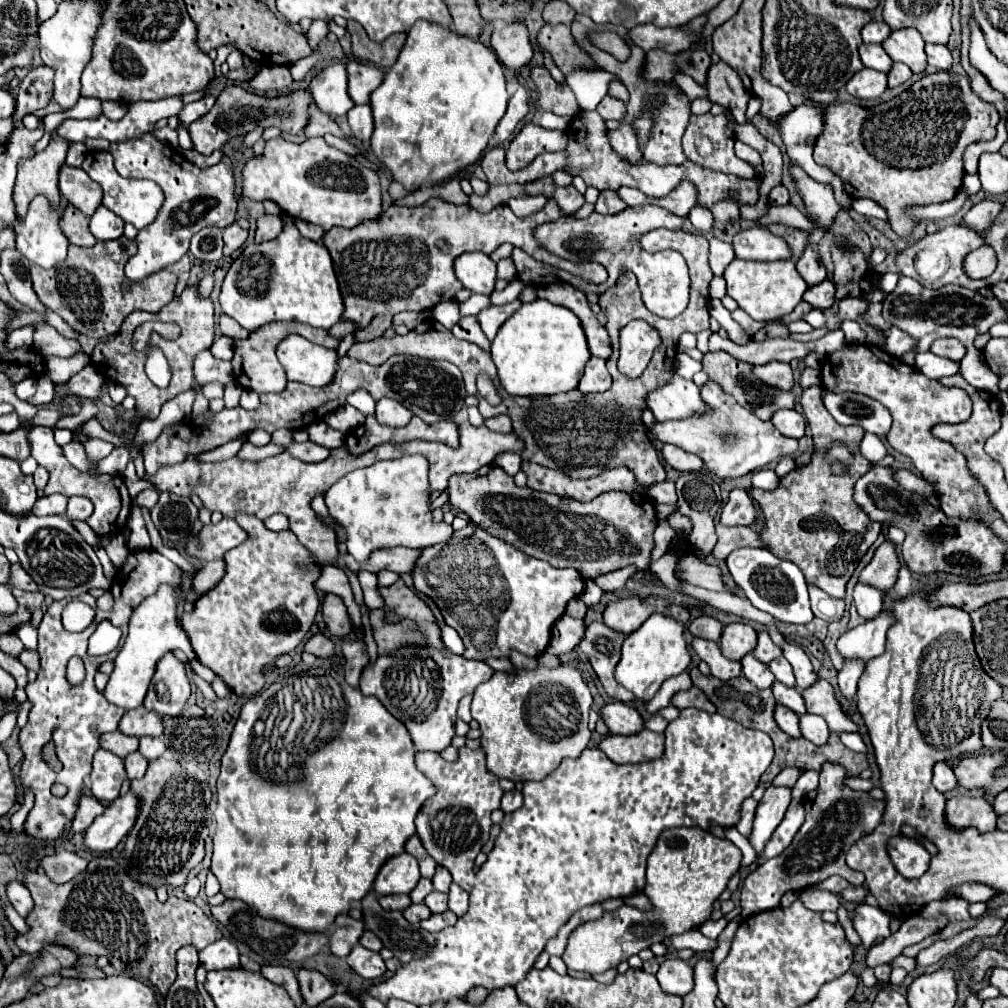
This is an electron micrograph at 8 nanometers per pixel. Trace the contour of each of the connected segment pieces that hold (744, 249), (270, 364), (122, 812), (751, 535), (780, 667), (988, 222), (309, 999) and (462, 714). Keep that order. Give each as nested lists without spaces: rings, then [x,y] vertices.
[[[752,227],[734,235],[734,253],[746,261],[776,261],[788,259],[790,247],[766,227]]]
[[[272,323],[272,325],[264,325],[264,329],[256,329],[256,333],[250,333],[248,339],[232,339],[232,349],[234,349],[234,357],[232,357],[232,369],[234,369],[234,379],[244,387],[244,389],[252,389],[256,393],[280,393],[288,379],[286,373],[282,369],[282,365],[276,359],[276,345],[280,343],[280,339],[284,339],[290,333],[298,333],[304,335],[308,341],[324,345],[324,347],[332,347],[336,349],[340,339],[334,339],[328,335],[328,331],[324,329],[312,329],[310,325],[300,325],[300,323]]]
[[[126,793],[112,801],[108,809],[94,819],[90,829],[84,833],[84,847],[88,851],[112,851],[132,829],[138,815],[138,797]]]
[[[716,525],[716,533],[718,533],[718,543],[716,543],[712,555],[718,561],[726,561],[726,557],[738,547],[762,547],[756,531],[750,527]]]
[[[778,657],[778,659],[774,659],[774,661],[772,661],[768,667],[770,667],[770,671],[774,673],[776,681],[784,683],[786,687],[796,687],[796,679],[794,679],[792,667],[790,667],[790,663],[788,663],[784,657]]]
[[[980,201],[978,205],[974,205],[966,215],[964,215],[964,225],[968,225],[970,229],[976,229],[976,233],[986,233],[988,227],[992,227],[996,215],[1000,213],[1002,205],[996,201]]]
[[[298,969],[296,977],[300,981],[300,991],[302,991],[304,1003],[308,1007],[316,1007],[318,1003],[326,1001],[328,997],[332,997],[336,993],[334,981],[330,977],[326,977],[326,975],[322,975],[320,971]]]
[[[466,695],[464,696],[458,706],[457,710],[457,717],[460,719],[464,719],[466,723],[470,723],[472,721],[470,706],[472,702],[472,695]]]

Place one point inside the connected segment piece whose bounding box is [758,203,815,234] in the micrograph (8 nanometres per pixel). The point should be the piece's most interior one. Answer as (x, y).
(787, 214)

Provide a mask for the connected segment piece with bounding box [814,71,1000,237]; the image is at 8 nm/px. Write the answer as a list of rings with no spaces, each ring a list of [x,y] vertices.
[[[938,71],[926,75],[912,83],[906,91],[898,97],[874,105],[874,107],[860,107],[854,103],[832,103],[824,113],[824,133],[814,145],[814,159],[816,163],[830,167],[842,181],[846,191],[858,197],[870,197],[880,203],[888,211],[888,219],[892,229],[906,237],[912,231],[912,219],[908,219],[902,211],[906,205],[930,205],[930,203],[944,203],[950,201],[964,177],[962,153],[970,143],[990,141],[996,137],[996,125],[1000,117],[994,105],[976,97],[970,89],[968,77]]]

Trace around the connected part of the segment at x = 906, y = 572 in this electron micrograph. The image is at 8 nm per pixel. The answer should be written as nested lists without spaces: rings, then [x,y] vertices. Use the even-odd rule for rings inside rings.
[[[900,569],[900,573],[898,573],[898,581],[896,581],[896,585],[894,585],[894,589],[890,591],[890,595],[894,595],[894,597],[906,597],[906,595],[910,595],[914,589],[912,589],[912,573],[910,573],[910,569]]]

